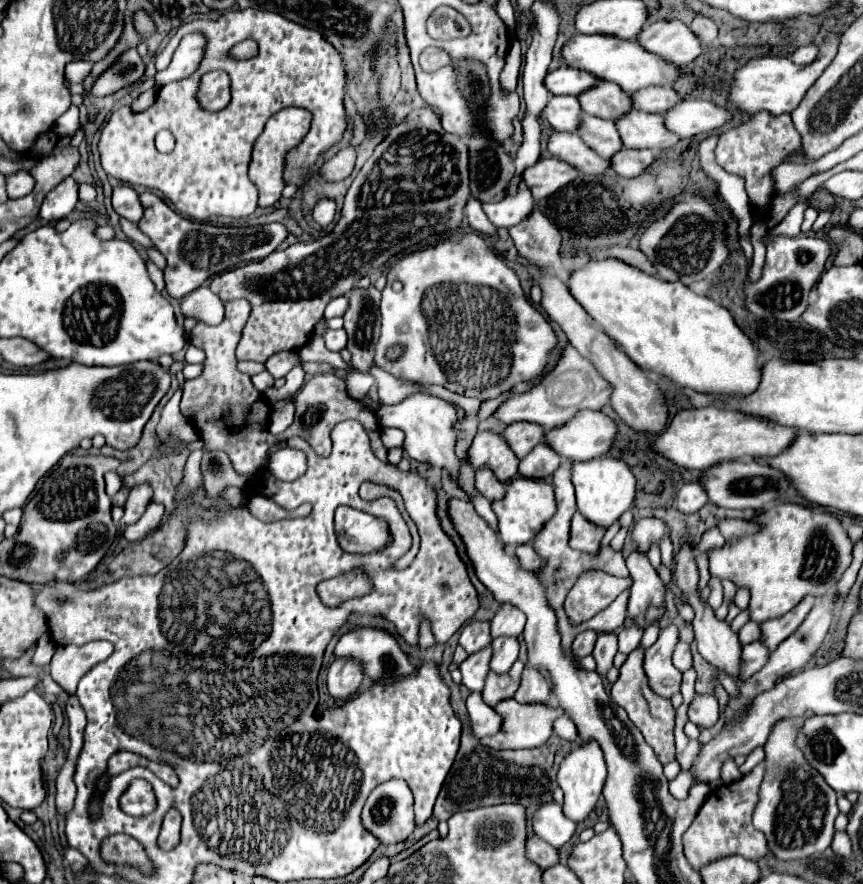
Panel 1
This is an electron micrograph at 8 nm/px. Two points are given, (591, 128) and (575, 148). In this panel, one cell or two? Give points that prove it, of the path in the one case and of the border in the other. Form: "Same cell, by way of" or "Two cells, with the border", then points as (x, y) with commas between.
Two cells, with the border (577, 133), (594, 152), (597, 152), (602, 158), (611, 161)

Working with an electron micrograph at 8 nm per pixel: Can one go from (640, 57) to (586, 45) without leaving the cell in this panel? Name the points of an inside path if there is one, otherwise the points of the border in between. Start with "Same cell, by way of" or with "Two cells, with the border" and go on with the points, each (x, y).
Same cell, by way of (637, 57)

